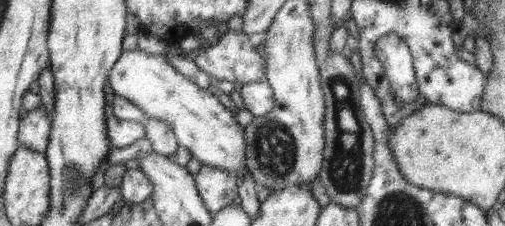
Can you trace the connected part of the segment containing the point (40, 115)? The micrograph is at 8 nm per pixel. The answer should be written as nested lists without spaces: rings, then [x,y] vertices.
[[[39,103],[37,108],[29,111],[27,117],[20,121],[18,127],[19,145],[45,154],[51,136],[51,122],[52,116],[49,116],[45,106]]]

